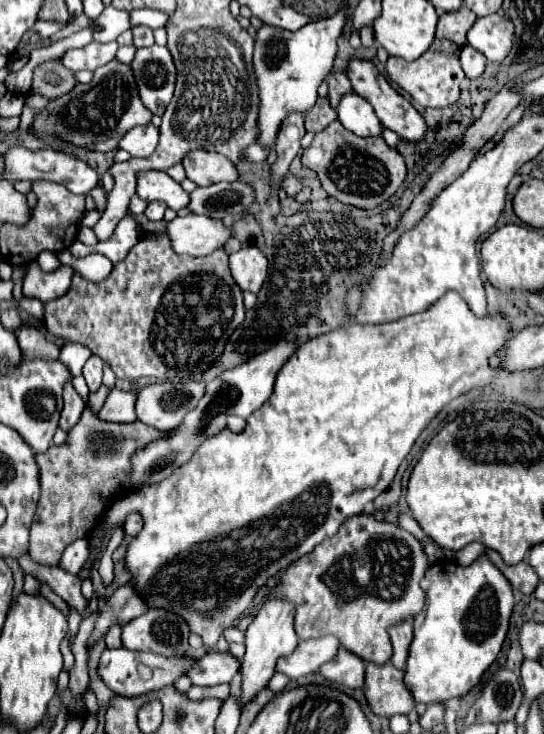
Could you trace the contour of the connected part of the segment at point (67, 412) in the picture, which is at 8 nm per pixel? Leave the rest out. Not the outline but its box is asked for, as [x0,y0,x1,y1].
[59,381,85,431]

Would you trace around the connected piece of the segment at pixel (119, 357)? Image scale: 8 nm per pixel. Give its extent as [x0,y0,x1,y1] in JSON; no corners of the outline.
[43,233,243,381]

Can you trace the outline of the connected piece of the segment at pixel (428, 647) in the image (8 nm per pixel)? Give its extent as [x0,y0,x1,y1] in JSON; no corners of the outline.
[405,557,513,703]

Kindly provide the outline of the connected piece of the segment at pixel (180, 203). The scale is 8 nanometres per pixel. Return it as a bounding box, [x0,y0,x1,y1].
[137,171,189,211]

